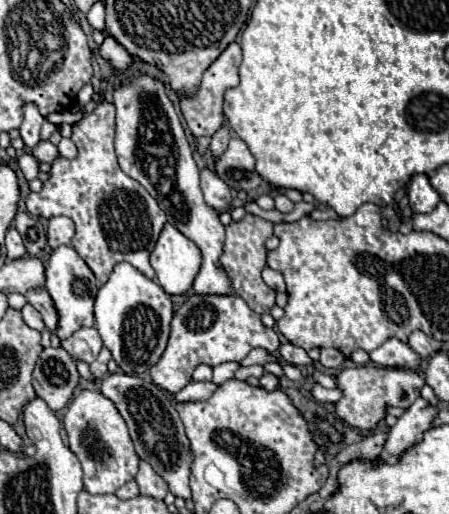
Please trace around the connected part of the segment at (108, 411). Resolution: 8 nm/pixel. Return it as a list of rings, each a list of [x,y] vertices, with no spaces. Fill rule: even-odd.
[[[81,391],[63,417],[63,427],[69,437],[69,449],[81,461],[83,467],[83,485],[85,491],[97,493],[115,493],[121,485],[131,481],[137,475],[139,457],[131,443],[127,423],[119,415],[115,403],[99,391]]]

